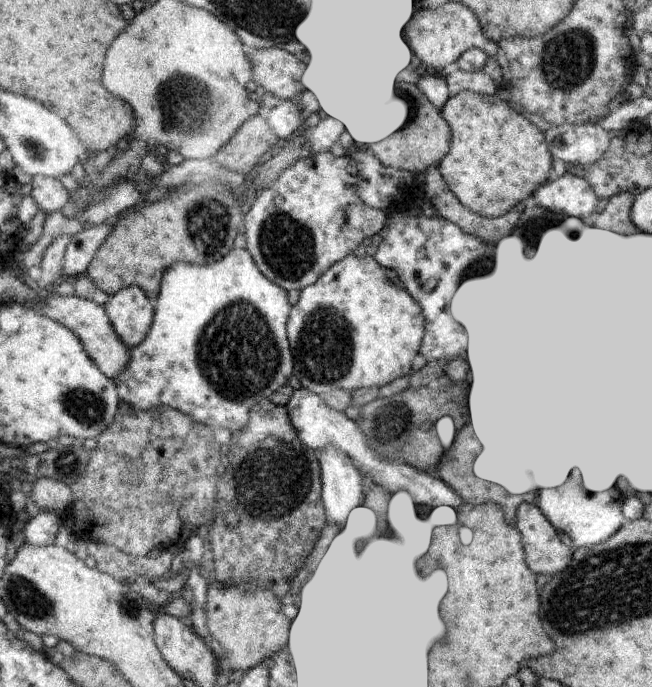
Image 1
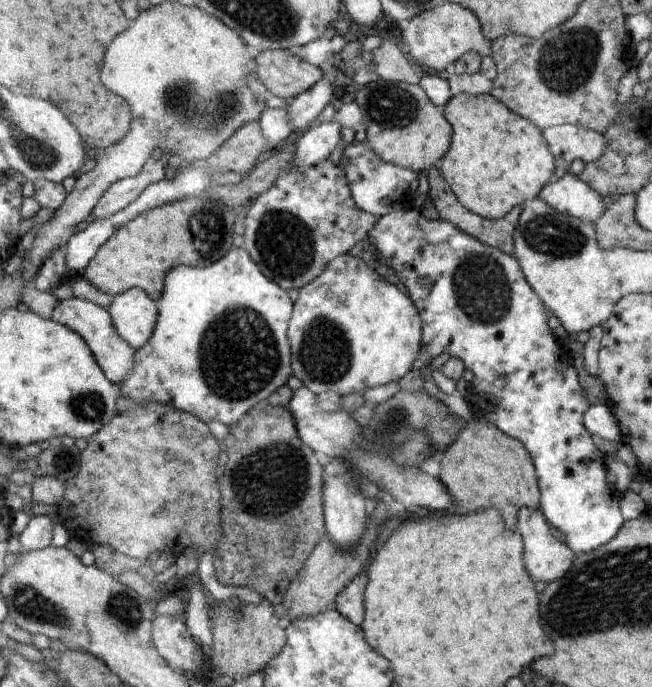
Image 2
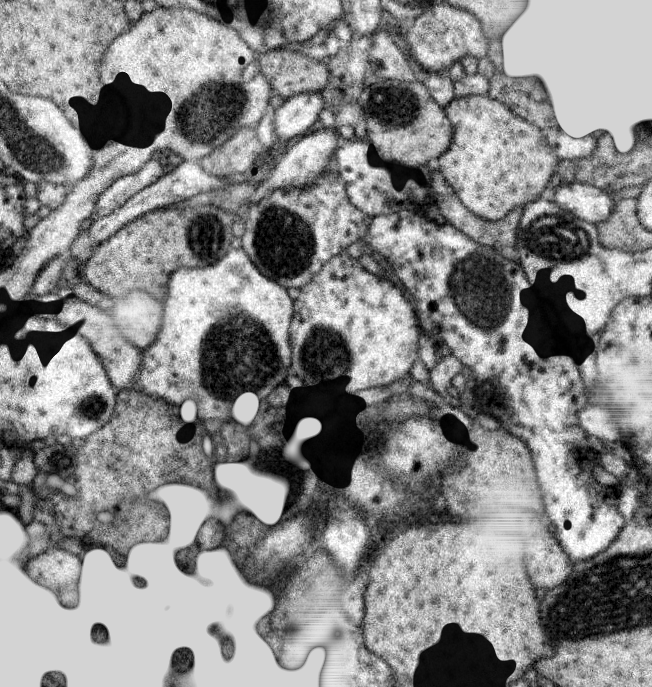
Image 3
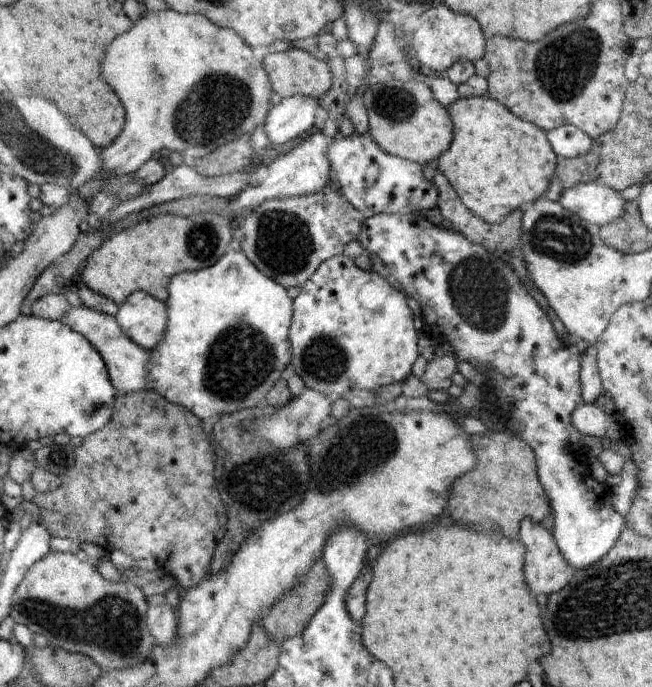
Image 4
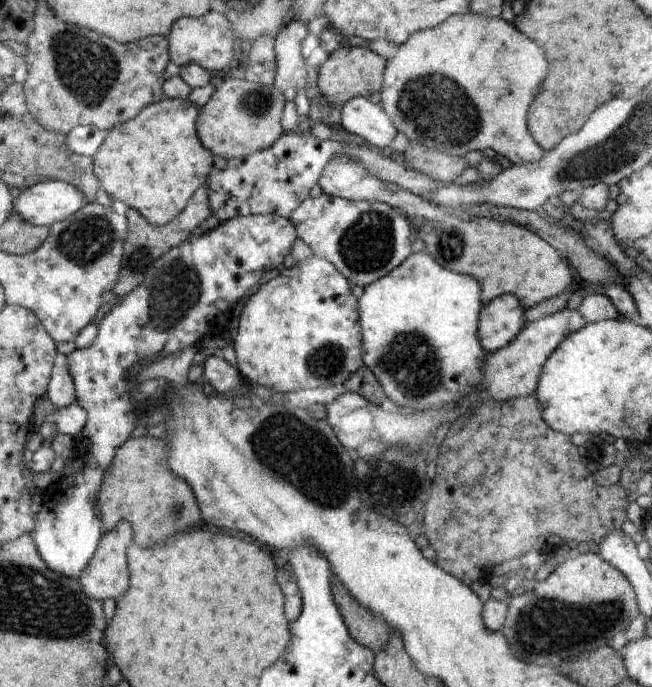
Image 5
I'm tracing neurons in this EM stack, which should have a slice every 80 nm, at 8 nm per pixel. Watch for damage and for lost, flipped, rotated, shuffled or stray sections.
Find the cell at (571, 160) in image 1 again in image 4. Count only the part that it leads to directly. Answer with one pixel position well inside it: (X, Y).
(568, 142)

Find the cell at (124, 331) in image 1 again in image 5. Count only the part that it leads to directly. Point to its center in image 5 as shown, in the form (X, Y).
(501, 319)

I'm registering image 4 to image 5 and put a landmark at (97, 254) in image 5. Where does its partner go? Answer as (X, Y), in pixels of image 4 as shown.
(554, 254)

